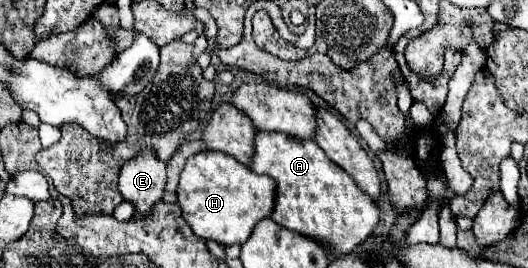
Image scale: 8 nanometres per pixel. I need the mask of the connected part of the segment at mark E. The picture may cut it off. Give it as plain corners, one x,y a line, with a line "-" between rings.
141,150
135,158
123,162
119,172
119,190
125,200
137,206
135,216
147,216
165,190
167,164
155,158
155,150

